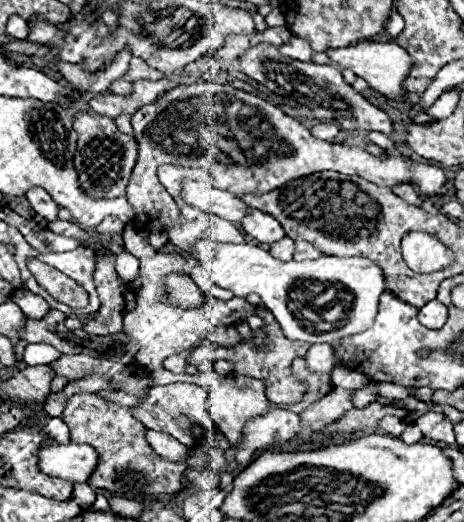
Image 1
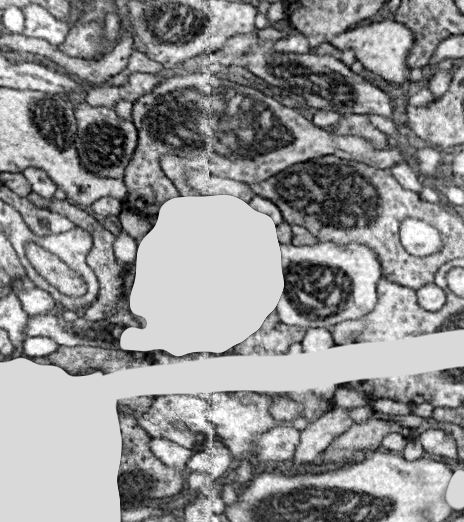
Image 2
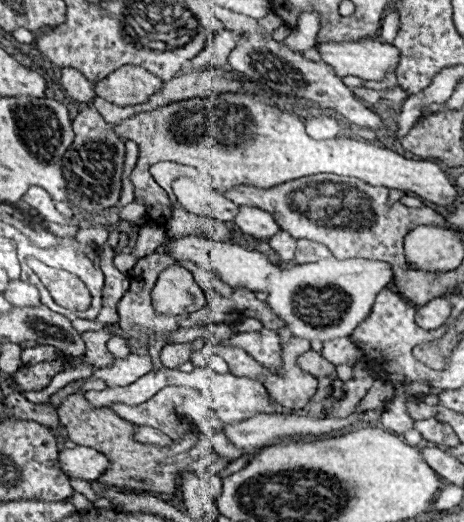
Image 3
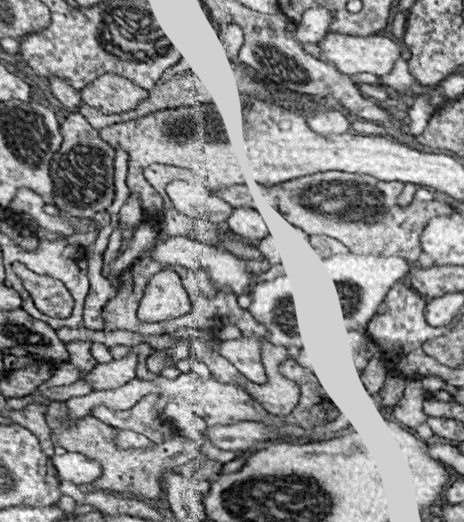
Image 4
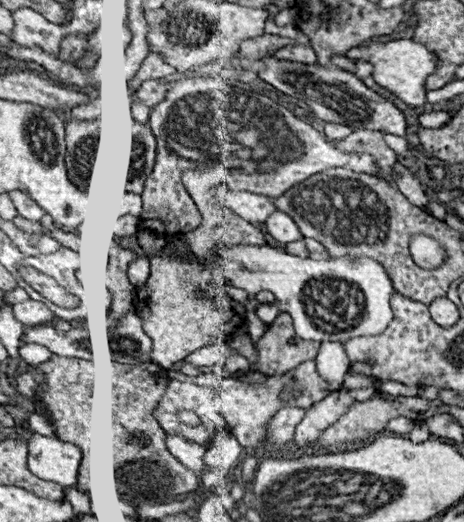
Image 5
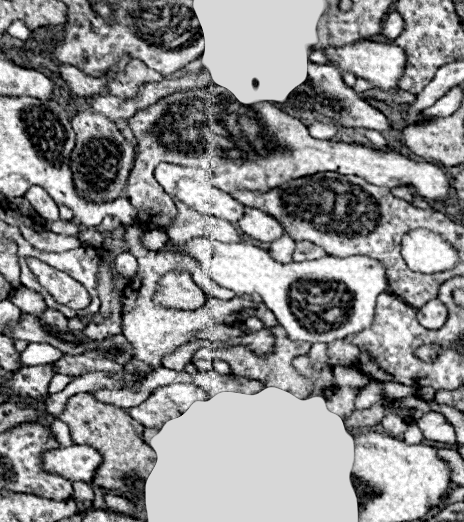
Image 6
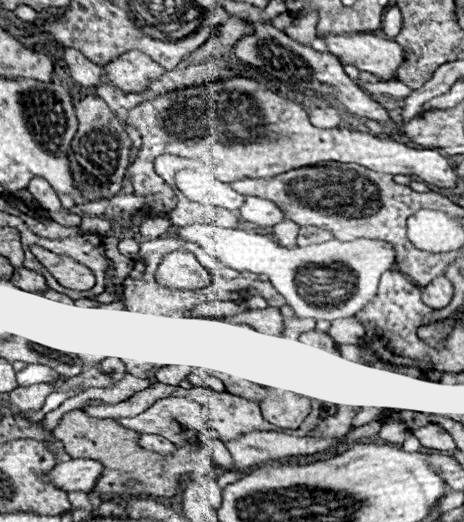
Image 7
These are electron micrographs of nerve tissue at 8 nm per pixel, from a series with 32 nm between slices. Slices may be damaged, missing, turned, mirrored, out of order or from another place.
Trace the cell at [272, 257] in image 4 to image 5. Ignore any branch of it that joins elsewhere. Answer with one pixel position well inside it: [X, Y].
[298, 248]

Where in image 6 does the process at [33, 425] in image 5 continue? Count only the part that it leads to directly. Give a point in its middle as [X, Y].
[59, 430]

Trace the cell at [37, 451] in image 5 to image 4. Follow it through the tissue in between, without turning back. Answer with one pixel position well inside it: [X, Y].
[81, 470]

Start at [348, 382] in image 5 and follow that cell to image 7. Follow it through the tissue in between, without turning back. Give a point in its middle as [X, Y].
[349, 353]

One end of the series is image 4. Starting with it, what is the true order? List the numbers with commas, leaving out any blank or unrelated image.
4, 3, 7, 6, 1, 2, 5

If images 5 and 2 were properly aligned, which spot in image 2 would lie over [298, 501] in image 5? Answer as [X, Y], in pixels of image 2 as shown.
[299, 521]

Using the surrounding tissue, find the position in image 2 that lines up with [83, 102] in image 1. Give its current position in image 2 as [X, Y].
[82, 93]

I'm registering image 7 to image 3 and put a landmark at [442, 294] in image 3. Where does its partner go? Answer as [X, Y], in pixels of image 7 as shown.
[447, 272]

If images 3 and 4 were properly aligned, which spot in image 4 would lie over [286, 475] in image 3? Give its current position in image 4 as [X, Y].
[278, 478]

